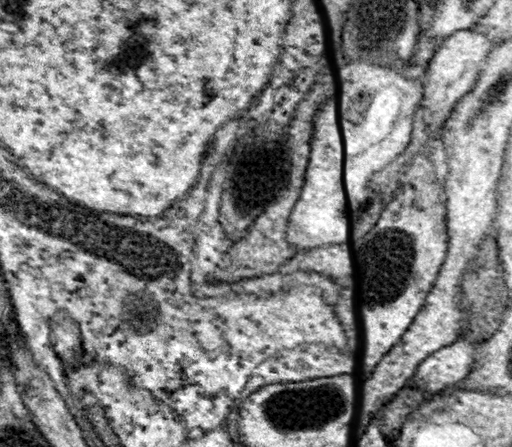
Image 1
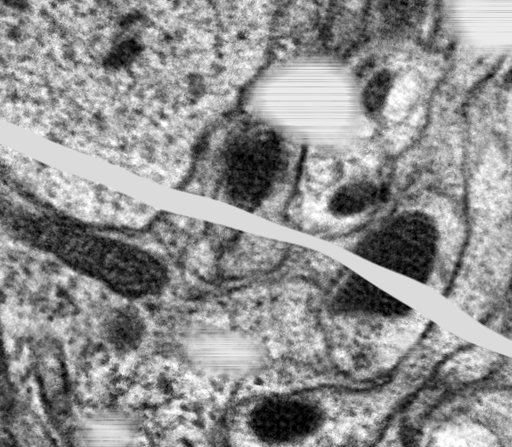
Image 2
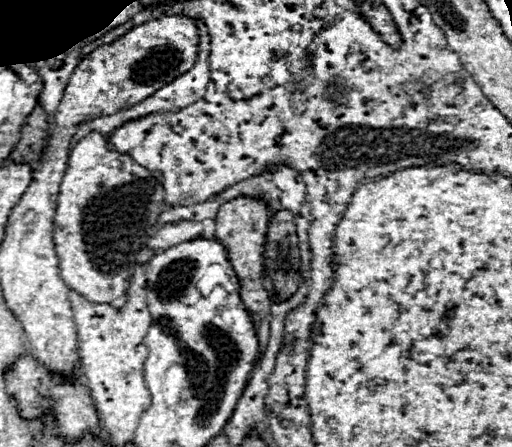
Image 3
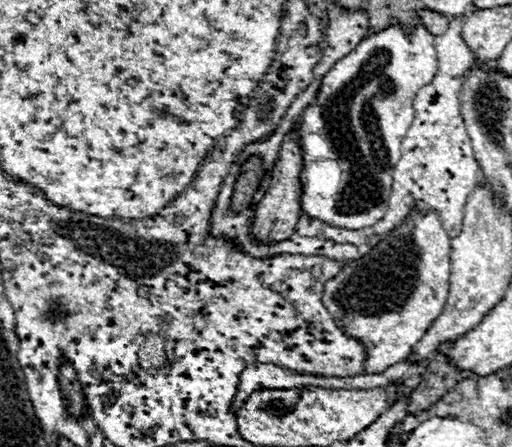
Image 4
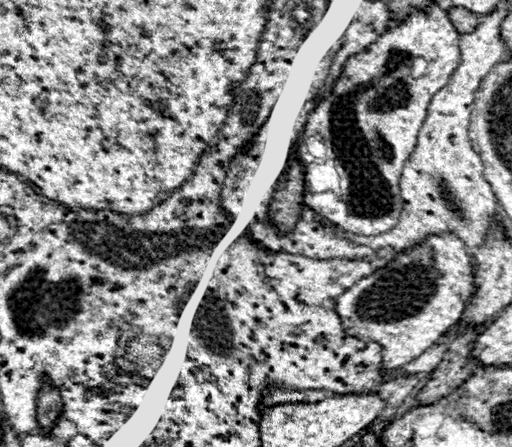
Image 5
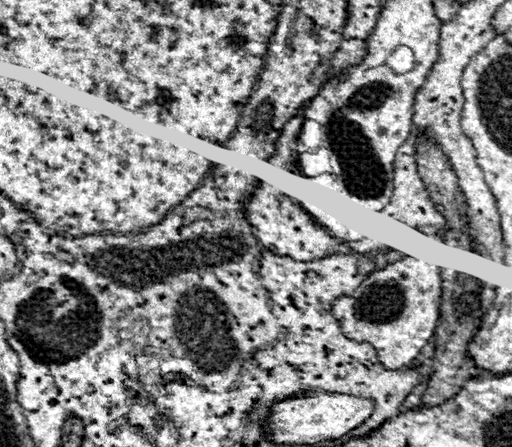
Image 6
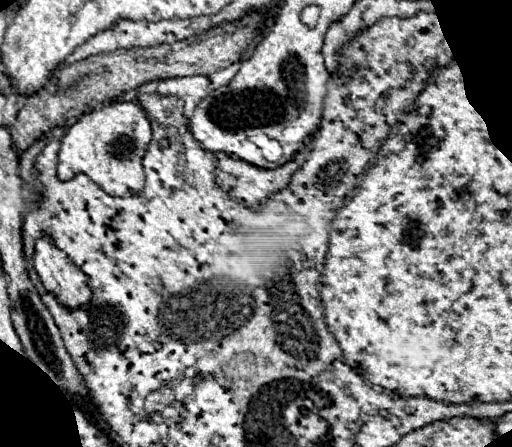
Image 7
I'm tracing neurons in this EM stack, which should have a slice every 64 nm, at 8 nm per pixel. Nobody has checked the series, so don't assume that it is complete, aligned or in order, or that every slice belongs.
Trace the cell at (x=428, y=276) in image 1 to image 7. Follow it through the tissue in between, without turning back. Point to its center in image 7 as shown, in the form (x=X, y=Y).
(x=108, y=142)

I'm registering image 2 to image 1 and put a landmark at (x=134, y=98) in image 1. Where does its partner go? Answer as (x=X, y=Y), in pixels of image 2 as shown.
(x=128, y=93)

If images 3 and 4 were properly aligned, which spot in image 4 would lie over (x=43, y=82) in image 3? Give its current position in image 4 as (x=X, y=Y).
(x=392, y=441)

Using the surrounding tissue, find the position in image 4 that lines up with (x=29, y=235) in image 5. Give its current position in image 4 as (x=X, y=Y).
(x=38, y=242)

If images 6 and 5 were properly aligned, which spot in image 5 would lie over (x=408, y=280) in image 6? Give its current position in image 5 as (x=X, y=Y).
(x=433, y=273)

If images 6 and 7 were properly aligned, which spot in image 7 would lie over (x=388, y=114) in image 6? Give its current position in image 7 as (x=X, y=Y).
(x=268, y=58)

